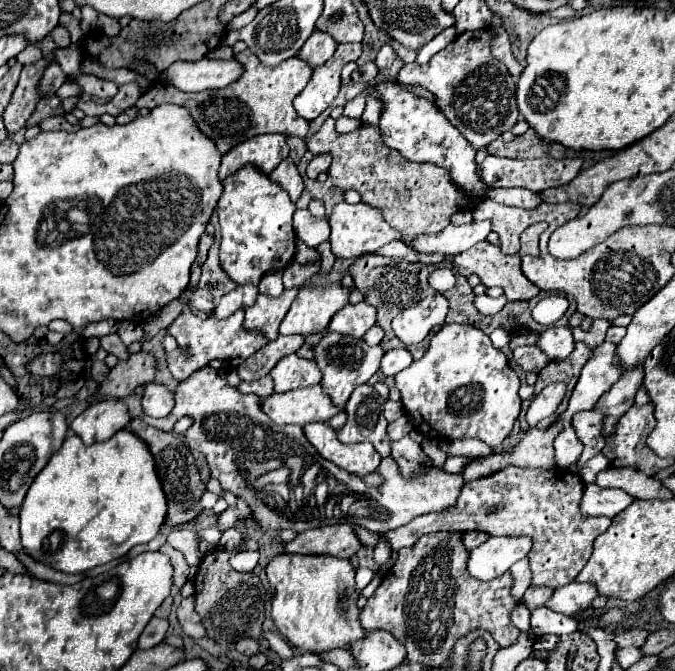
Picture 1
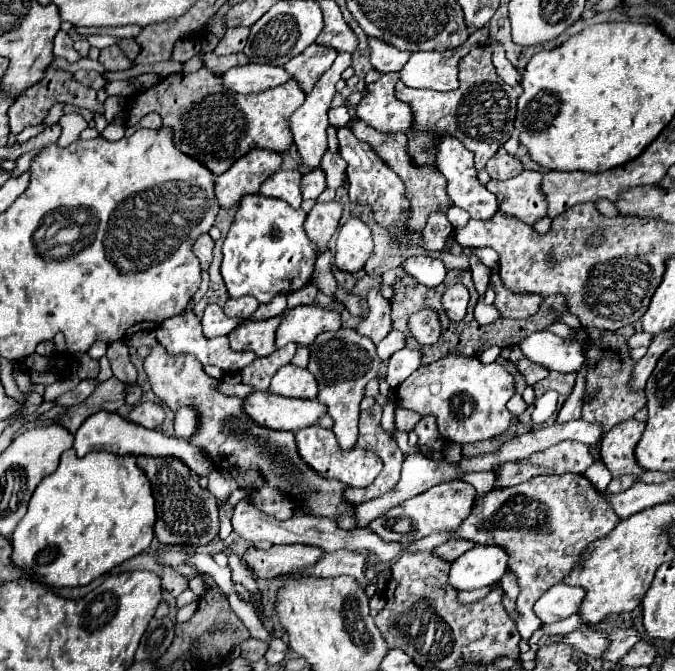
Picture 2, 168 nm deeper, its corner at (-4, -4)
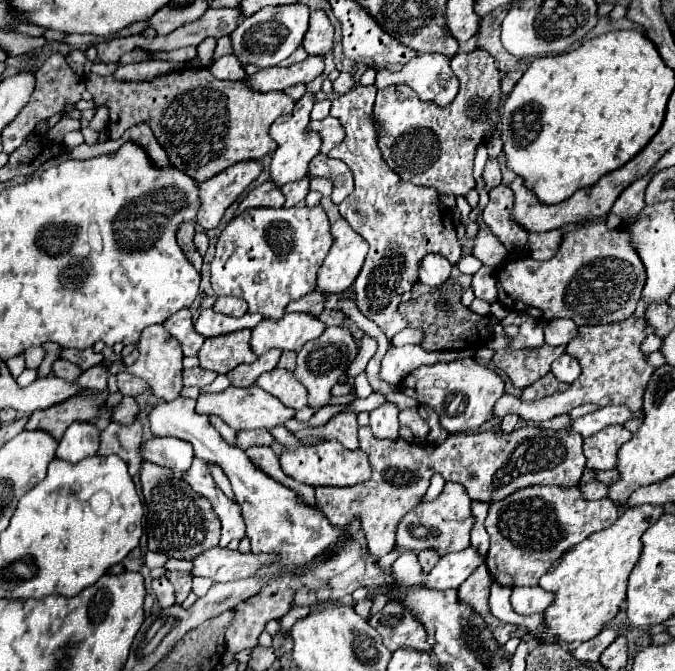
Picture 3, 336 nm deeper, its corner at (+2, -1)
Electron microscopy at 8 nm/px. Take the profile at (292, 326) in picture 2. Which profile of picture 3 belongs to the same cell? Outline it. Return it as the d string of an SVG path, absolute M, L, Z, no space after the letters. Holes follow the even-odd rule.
M284 314L278 322L262 320L252 330L250 346L260 356L272 348L300 350L308 340L318 338L326 324L312 314Z

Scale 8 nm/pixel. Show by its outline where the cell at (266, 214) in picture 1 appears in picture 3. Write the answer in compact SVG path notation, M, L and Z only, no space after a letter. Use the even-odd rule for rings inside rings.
M306 206L254 208L234 216L216 242L212 288L216 296L238 296L264 318L282 318L288 302L316 290L316 274L332 246L326 212Z

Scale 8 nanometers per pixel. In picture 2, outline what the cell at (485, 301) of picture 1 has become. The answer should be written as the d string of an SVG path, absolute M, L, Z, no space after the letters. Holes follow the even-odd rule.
M478 303L476 309L474 309L474 315L476 315L476 321L480 325L488 325L488 323L492 323L500 317L498 309L494 305L488 305L488 303Z

